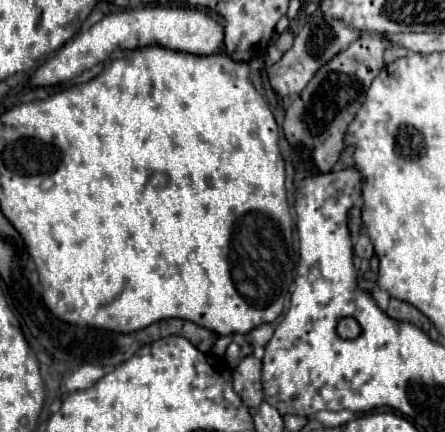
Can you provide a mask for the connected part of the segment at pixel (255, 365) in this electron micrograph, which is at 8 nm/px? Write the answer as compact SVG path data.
M246 356L234 370L234 390L240 394L246 406L258 408L262 402L262 382L260 382L262 362L254 356Z

